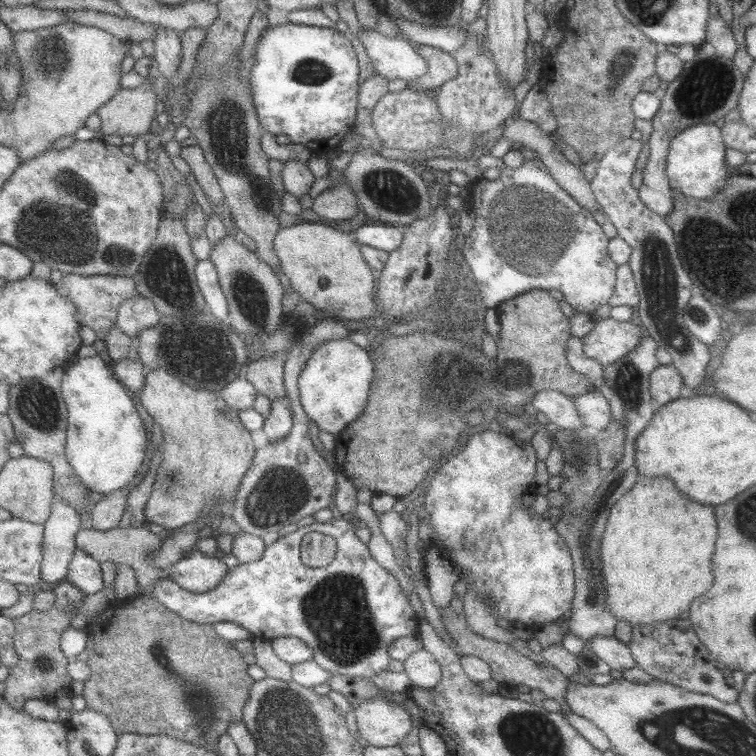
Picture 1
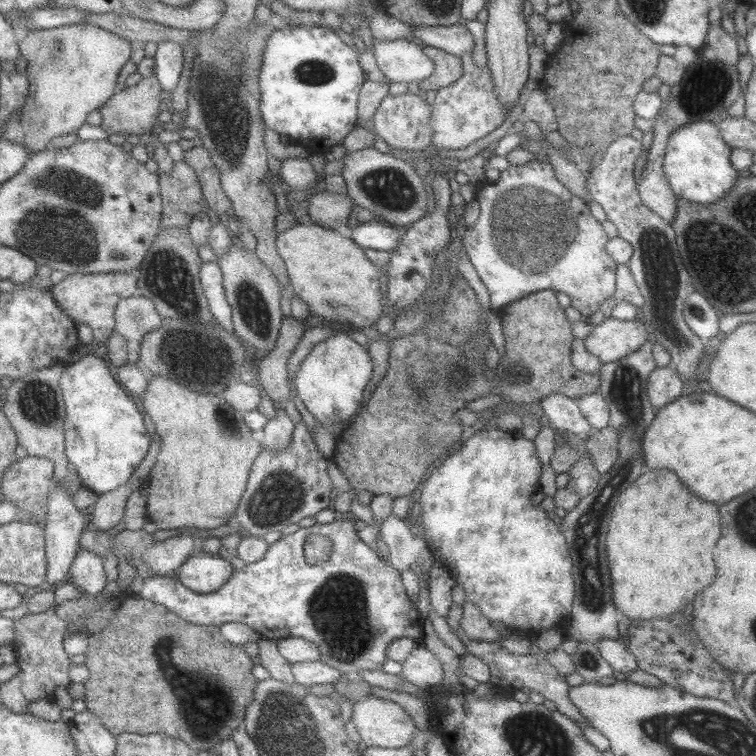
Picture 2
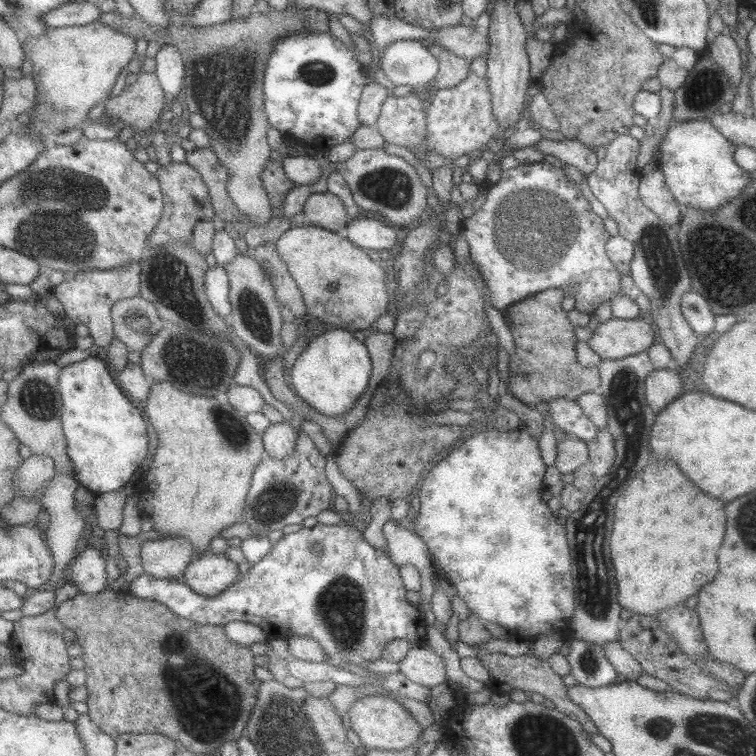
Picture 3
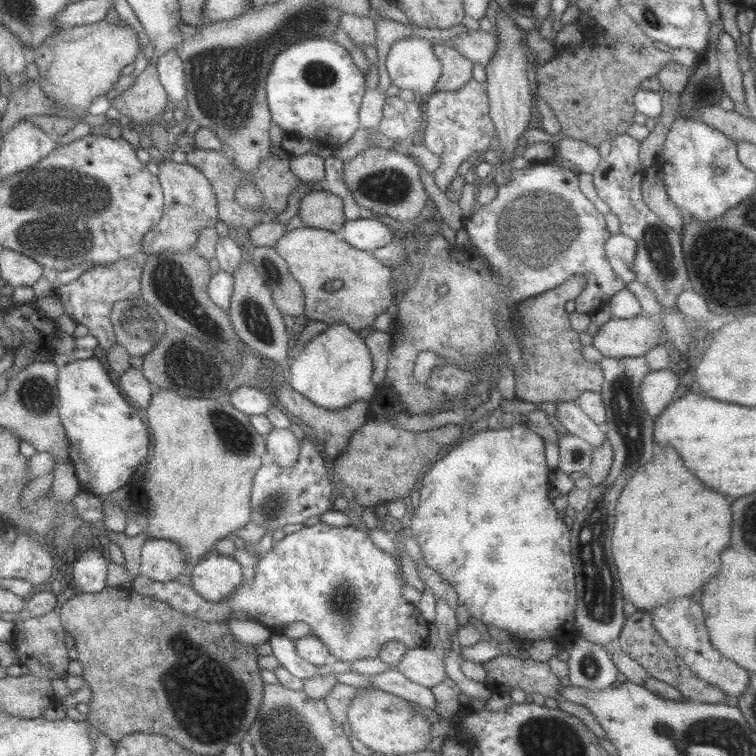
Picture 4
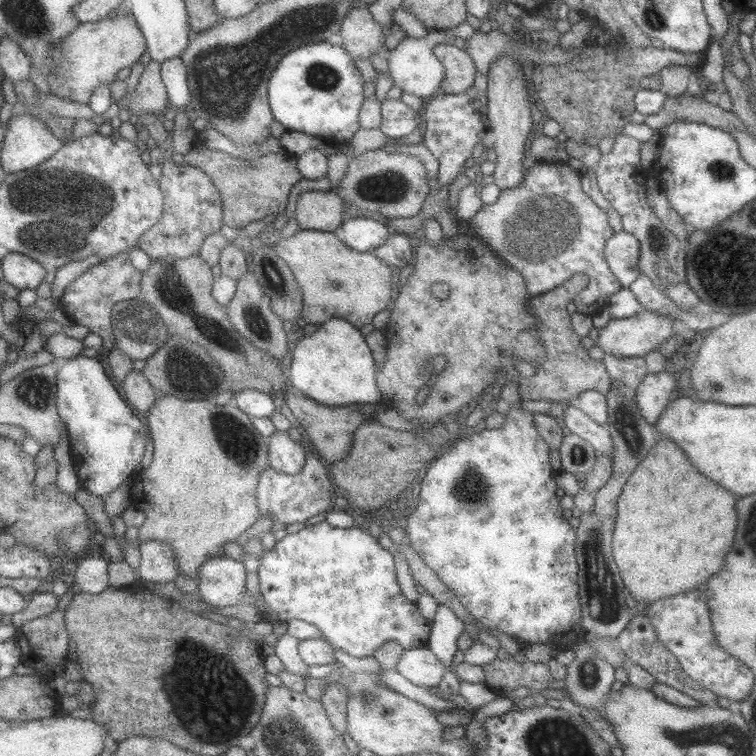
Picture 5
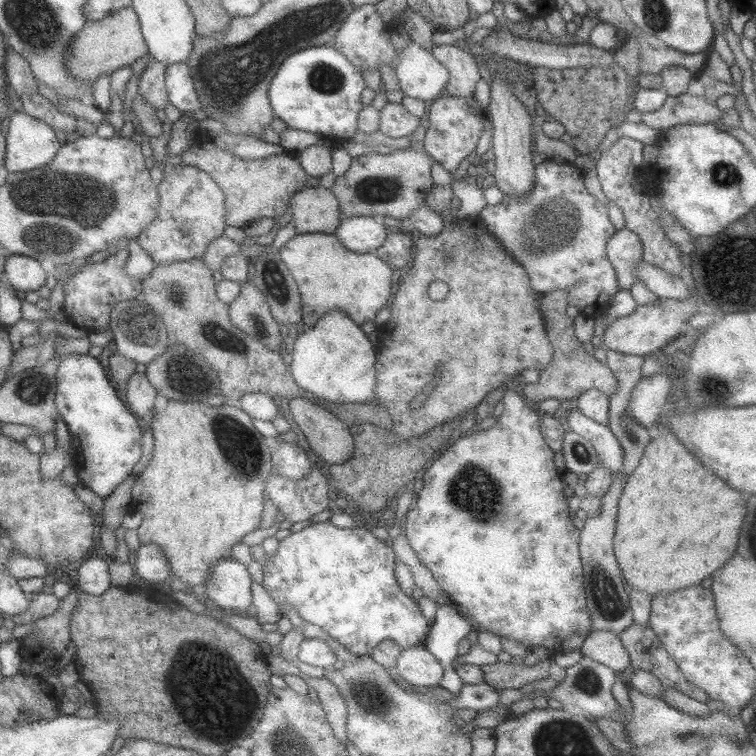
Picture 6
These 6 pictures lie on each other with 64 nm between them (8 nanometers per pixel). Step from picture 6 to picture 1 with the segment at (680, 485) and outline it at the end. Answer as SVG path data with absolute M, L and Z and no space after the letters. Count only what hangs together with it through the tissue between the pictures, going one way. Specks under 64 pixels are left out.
M665 476L648 478L614 504L600 548L606 608L633 627L679 618L714 580L711 562L718 536L714 508L686 500Z

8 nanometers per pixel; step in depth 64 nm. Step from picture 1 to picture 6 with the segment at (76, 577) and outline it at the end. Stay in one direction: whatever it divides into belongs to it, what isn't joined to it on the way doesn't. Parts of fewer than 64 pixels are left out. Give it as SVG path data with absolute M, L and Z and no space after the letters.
M100 552L89 556L79 569L80 587L96 596L106 594L113 587L111 562Z

